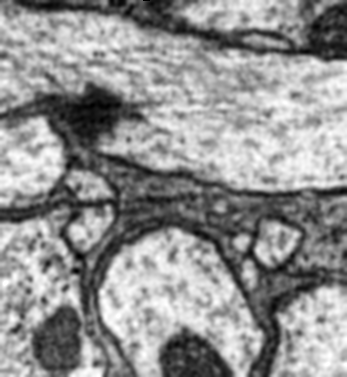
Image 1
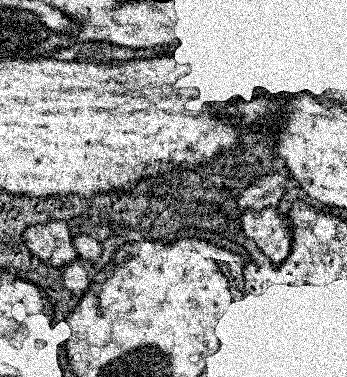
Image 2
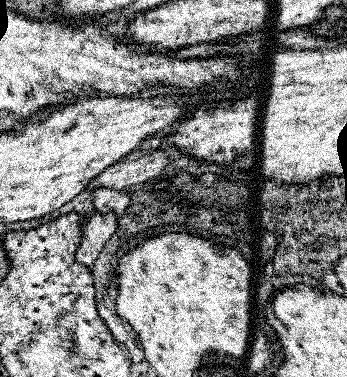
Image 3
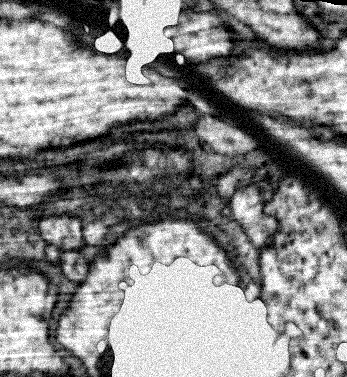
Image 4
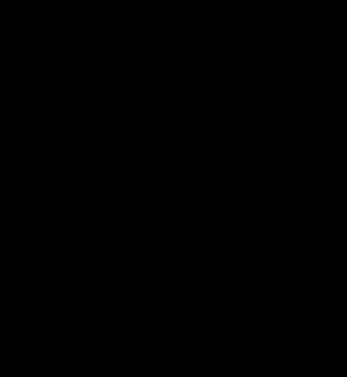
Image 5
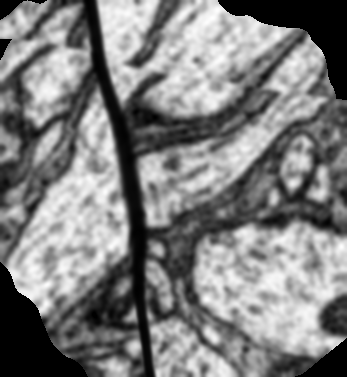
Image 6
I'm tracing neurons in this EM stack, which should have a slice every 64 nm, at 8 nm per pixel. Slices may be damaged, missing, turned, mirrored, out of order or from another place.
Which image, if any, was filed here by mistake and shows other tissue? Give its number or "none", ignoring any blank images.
none

